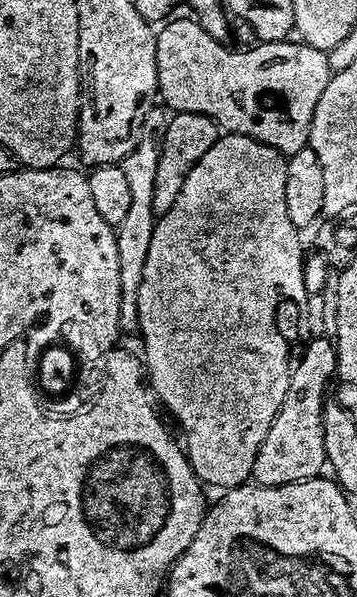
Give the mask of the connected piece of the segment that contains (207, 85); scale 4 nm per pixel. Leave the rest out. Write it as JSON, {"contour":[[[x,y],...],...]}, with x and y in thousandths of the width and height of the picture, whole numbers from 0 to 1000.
{"contour":[[[532,27],[499,28],[471,34],[434,64],[443,161],[471,184],[574,193],[605,203],[616,218],[706,229],[784,260],[866,243],[877,186],[933,121],[908,84],[807,65],[714,72],[692,79],[706,82],[667,89],[597,65]]]}

